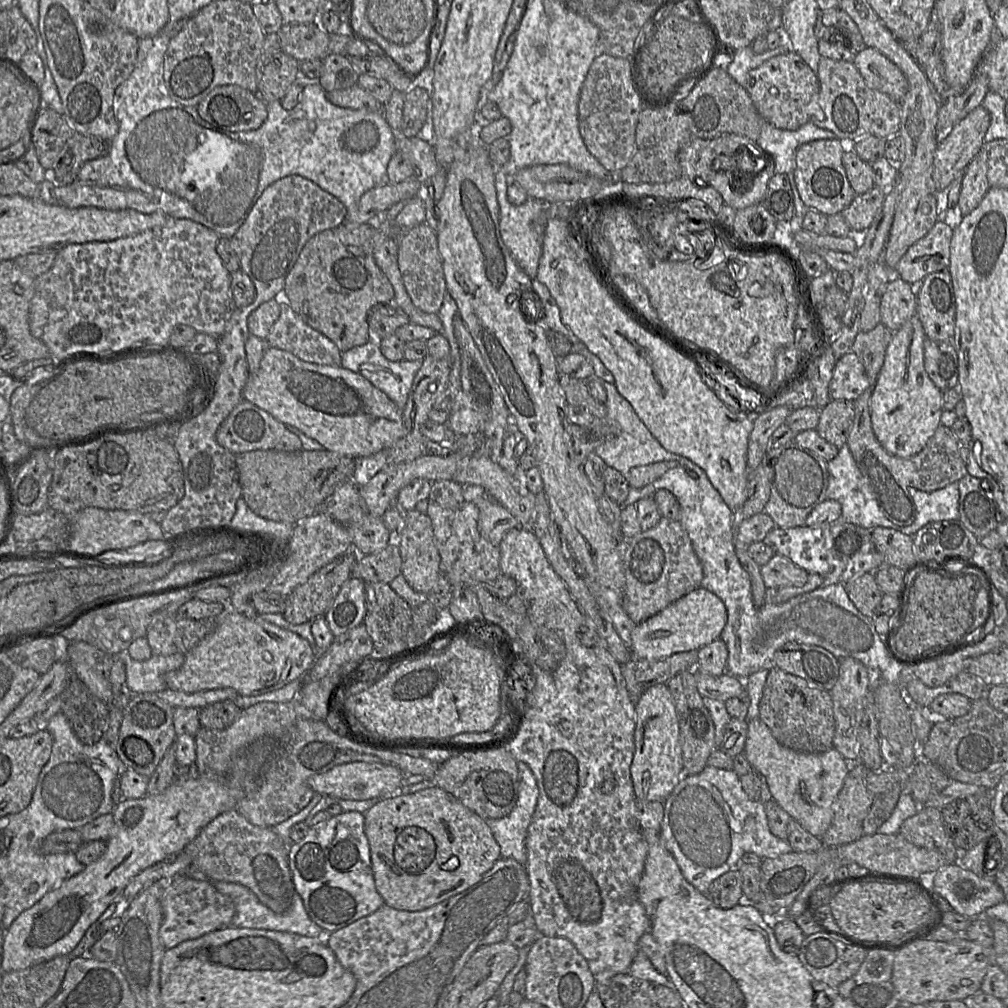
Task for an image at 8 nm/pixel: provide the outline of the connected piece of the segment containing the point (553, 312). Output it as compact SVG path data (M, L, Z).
M531 279L532 292L527 296L527 317L538 325L544 326L562 335L573 336L562 322L560 310L545 285Z

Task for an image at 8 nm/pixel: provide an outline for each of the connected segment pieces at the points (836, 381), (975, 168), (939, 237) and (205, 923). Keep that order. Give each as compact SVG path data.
M853 351L837 360L829 383L831 400L855 400L869 386L865 367Z
M979 152L966 167L962 179L958 208L963 216L971 213L980 204L989 188L986 161Z
M937 221L923 238L908 248L896 265L895 274L918 285L927 275L948 270L953 233L948 224Z
M185 875L169 880L162 893L163 920L159 937L166 949L231 925L235 907L231 898L220 893L207 881L199 881Z

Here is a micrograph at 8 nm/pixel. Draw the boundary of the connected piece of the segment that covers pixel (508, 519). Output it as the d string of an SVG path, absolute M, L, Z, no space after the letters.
M475 484L464 486L463 497L477 506L480 532L492 544L499 545L511 529L521 528L519 521L496 502L482 486Z

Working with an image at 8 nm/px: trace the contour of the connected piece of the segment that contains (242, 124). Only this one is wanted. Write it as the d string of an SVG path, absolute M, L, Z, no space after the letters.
M238 85L215 87L196 109L204 121L224 132L256 130L267 118L266 103Z

